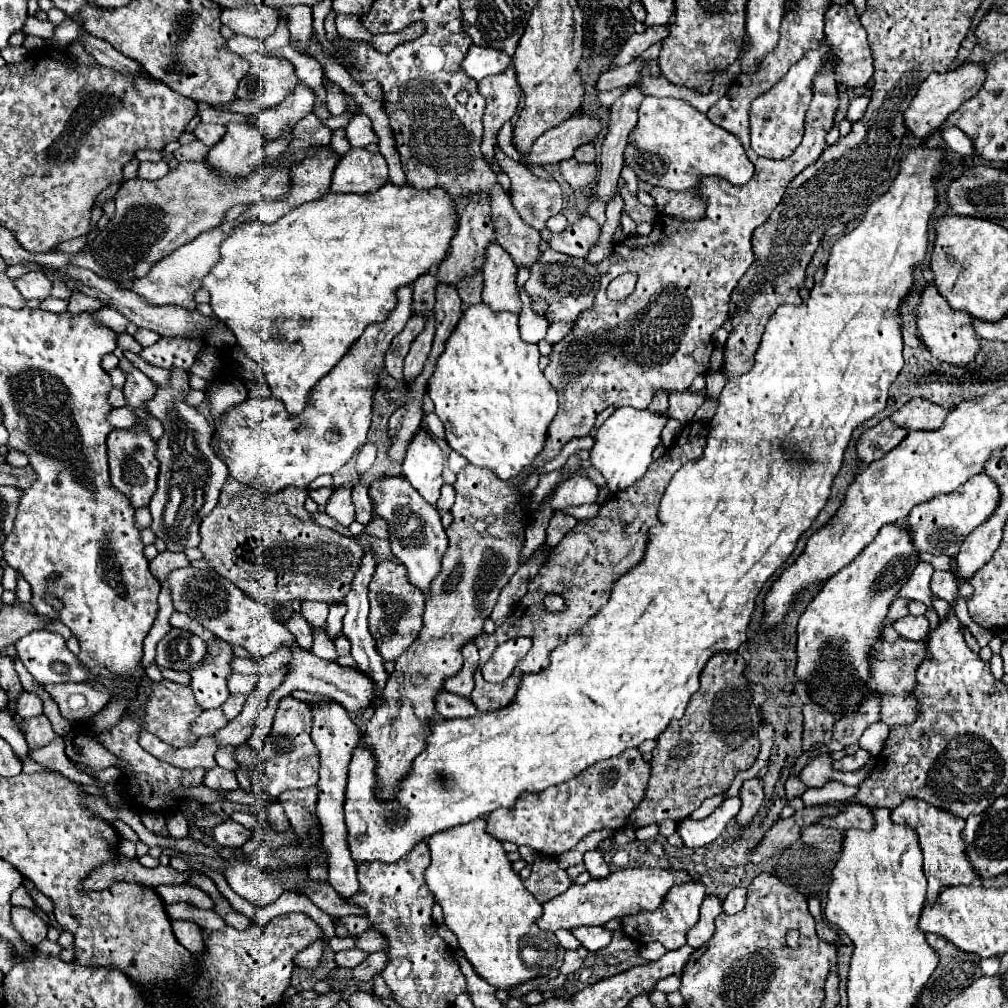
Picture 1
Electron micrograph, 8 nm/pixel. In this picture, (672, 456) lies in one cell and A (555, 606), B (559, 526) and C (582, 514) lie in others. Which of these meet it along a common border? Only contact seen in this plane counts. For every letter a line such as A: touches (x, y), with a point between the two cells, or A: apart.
A: touches (549, 610)
B: touches (566, 533)
C: touches (594, 517)

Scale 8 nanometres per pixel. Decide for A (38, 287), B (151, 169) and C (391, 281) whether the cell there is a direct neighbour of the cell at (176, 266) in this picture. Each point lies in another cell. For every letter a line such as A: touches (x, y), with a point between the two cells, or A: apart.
A: apart
B: apart
C: touches (219, 256)

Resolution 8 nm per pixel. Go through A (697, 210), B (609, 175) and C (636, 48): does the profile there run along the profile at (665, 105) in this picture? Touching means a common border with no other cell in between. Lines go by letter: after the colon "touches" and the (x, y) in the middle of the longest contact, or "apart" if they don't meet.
A: touches (673, 190)
B: touches (632, 129)
C: apart

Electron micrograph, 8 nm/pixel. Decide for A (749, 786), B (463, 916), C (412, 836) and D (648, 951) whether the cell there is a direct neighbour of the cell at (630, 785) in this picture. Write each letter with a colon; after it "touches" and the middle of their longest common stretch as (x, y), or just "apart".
A: apart
B: touches (490, 833)
C: touches (559, 782)
D: apart

